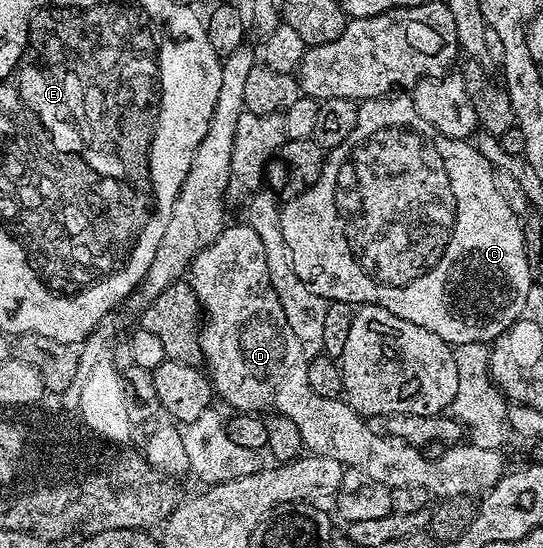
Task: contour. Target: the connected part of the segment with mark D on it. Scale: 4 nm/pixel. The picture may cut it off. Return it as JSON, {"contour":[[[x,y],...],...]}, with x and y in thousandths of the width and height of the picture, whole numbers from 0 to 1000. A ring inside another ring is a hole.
{"contour":[[[442,403],[436,414],[414,412],[405,431],[365,462],[350,489],[350,515],[376,580],[368,600],[372,662],[392,715],[403,726],[407,721],[429,743],[429,752],[523,757],[549,776],[549,790],[556,790],[556,805],[573,828],[608,834],[634,847],[635,854],[657,852],[713,889],[775,889],[810,911],[845,903],[890,905],[932,863],[926,828],[919,821],[880,818],[864,805],[827,814],[807,841],[785,841],[773,818],[755,814],[742,801],[716,801],[713,794],[685,790],[672,766],[632,726],[610,728],[578,717],[565,688],[569,650],[560,646],[549,615],[541,615],[541,600],[534,600],[519,549],[512,549],[512,535],[497,513],[483,432],[475,432],[455,405]]]}

